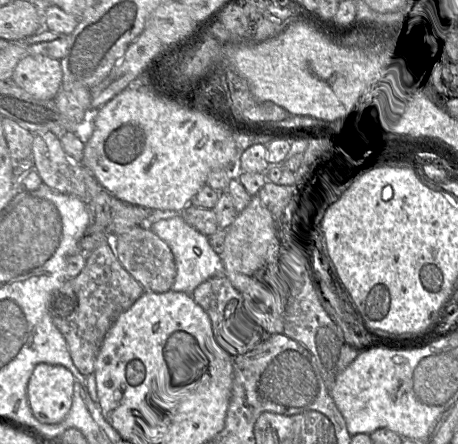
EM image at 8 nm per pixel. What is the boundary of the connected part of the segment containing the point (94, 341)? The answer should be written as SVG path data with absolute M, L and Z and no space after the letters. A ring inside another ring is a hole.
M105 240L85 255L86 264L82 271L52 293L49 313L66 340L74 365L87 377L94 372L95 360L107 332L116 319L141 297L144 288L119 262L111 241Z

